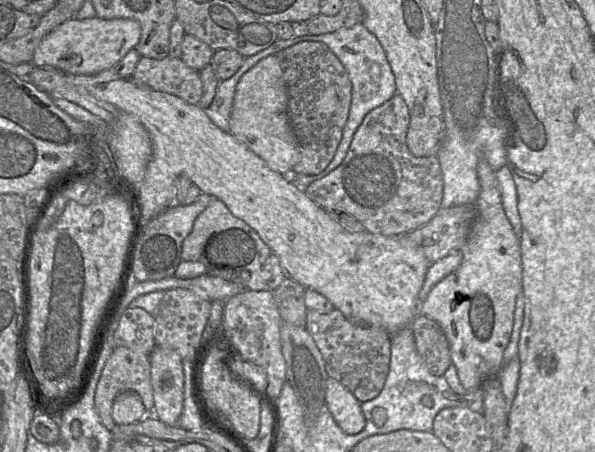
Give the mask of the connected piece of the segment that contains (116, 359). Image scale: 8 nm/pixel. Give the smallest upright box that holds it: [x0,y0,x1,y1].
[95,346,154,431]

